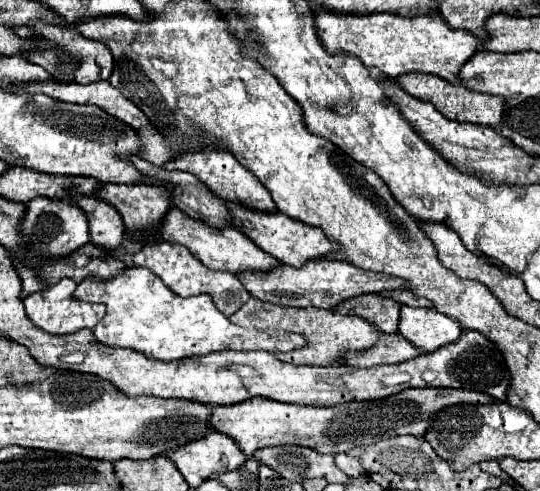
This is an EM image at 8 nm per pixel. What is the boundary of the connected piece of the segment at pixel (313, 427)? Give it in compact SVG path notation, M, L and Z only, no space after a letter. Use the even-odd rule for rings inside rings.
M415 388L403 390L395 396L373 400L373 402L345 402L337 406L301 406L301 404L283 404L275 400L265 400L261 396L245 400L231 406L213 408L213 428L231 436L247 456L253 456L255 450L265 446L295 444L307 446L323 454L349 452L355 446L373 444L383 438L413 434L423 436L433 422L433 414L455 404L491 404L495 402L489 394L475 390L457 390L457 388Z

